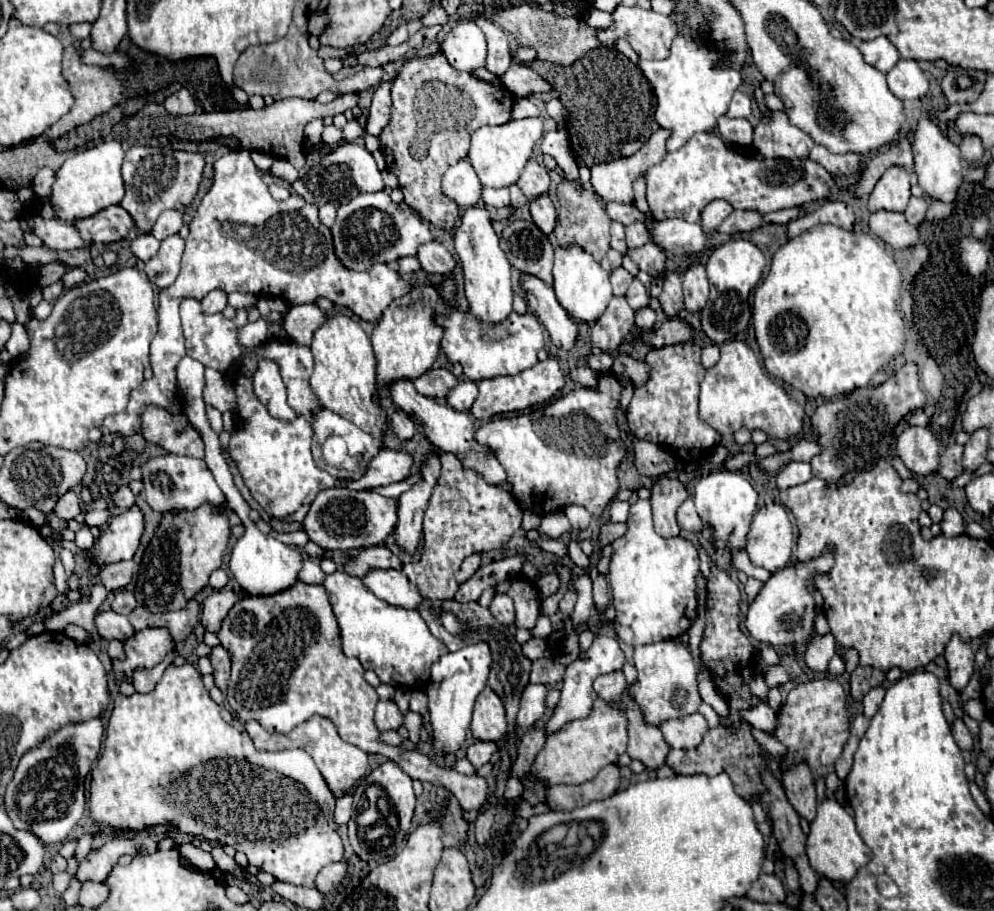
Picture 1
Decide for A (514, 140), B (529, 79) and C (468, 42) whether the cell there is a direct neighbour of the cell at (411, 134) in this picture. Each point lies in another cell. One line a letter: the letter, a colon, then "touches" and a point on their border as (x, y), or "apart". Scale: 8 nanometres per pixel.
A: touches (479, 128)
B: touches (508, 89)
C: touches (450, 64)

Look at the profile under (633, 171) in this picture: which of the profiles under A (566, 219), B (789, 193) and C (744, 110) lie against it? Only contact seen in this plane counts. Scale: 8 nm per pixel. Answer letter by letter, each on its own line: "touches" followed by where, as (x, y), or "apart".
A: touches (600, 196)
B: touches (656, 163)
C: apart

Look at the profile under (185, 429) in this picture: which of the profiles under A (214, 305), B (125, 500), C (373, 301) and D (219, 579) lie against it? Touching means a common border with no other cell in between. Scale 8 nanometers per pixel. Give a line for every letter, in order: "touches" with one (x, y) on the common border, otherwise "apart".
A: apart
B: apart
C: touches (158, 406)
D: apart

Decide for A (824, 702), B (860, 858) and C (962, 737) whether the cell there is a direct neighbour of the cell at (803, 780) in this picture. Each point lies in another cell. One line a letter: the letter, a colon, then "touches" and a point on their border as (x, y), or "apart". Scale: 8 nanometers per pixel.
A: touches (805, 763)
B: touches (815, 812)
C: apart

